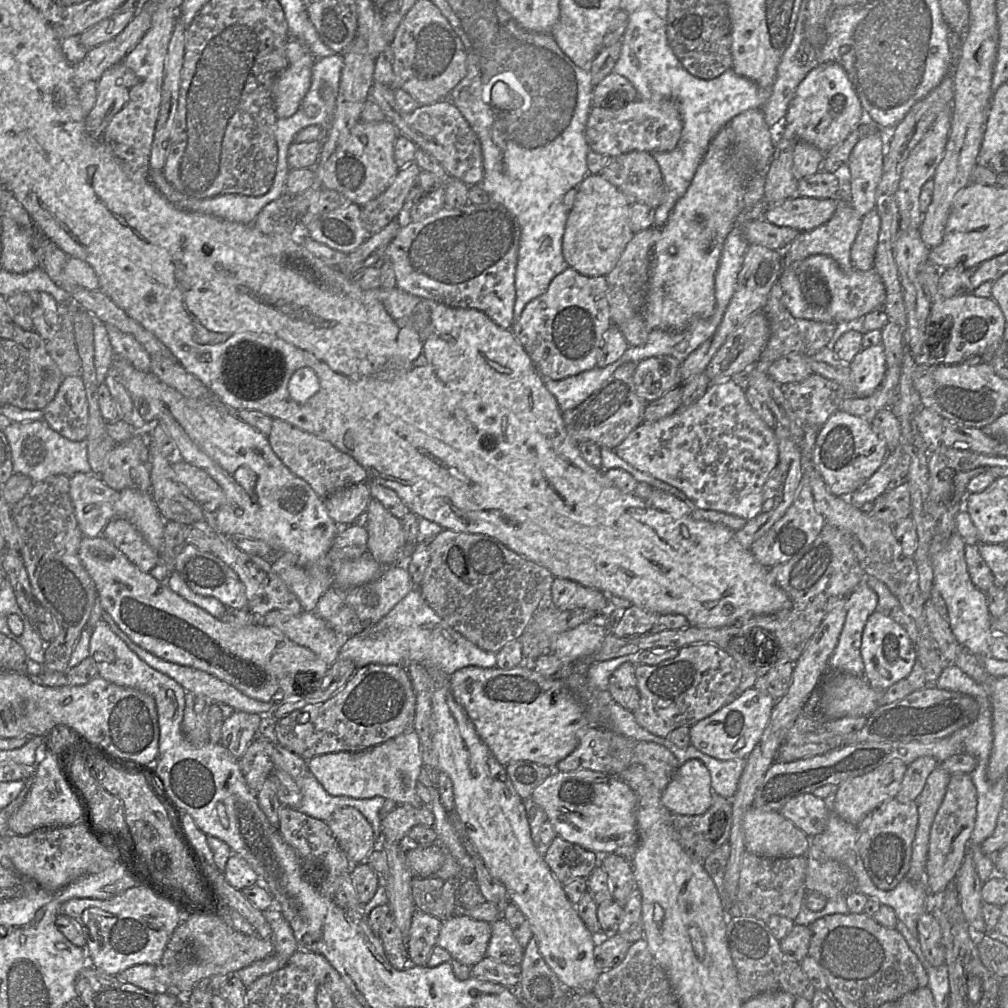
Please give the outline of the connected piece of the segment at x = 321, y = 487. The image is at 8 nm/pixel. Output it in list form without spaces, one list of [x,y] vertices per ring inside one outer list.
[[[273,419],[267,439],[282,463],[294,475],[305,480],[322,499],[346,486],[368,481],[366,470],[350,455],[339,451],[330,442],[301,431],[280,419]]]

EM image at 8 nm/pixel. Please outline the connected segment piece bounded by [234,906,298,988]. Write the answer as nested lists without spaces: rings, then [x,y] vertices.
[[[274,906],[261,912],[272,930],[269,940],[273,944],[273,953],[234,974],[246,988],[250,987],[261,976],[271,974],[284,967],[290,957],[298,951],[293,931],[279,909]]]

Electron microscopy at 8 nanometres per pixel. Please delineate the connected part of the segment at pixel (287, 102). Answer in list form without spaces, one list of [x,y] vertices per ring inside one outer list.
[[[288,39],[286,47],[288,65],[276,78],[272,99],[277,119],[291,117],[299,108],[312,81],[312,68],[316,61],[309,49],[297,39]]]

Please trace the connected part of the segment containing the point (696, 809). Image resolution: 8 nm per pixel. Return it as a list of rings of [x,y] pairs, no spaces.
[[[698,759],[679,765],[672,780],[661,795],[662,804],[679,815],[701,815],[712,804],[711,777]]]

